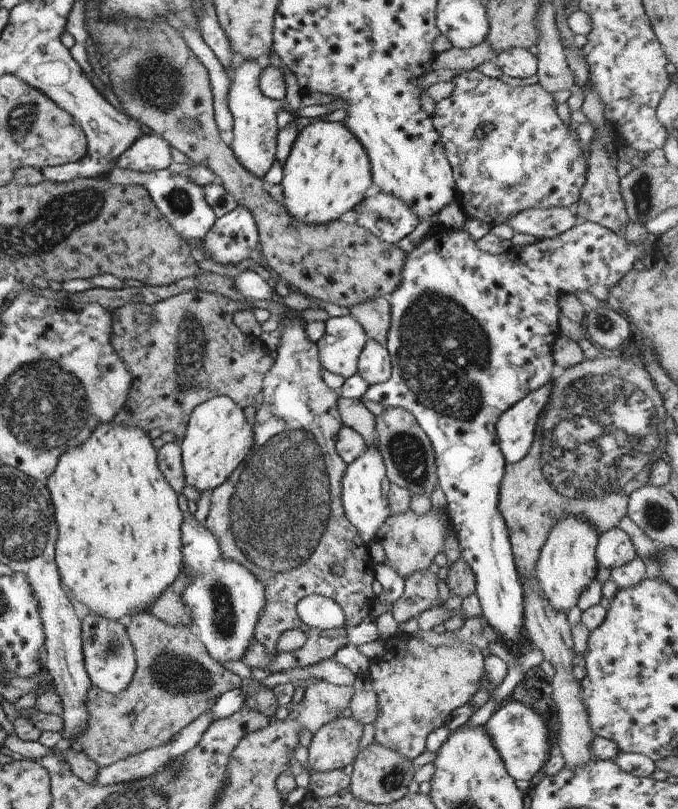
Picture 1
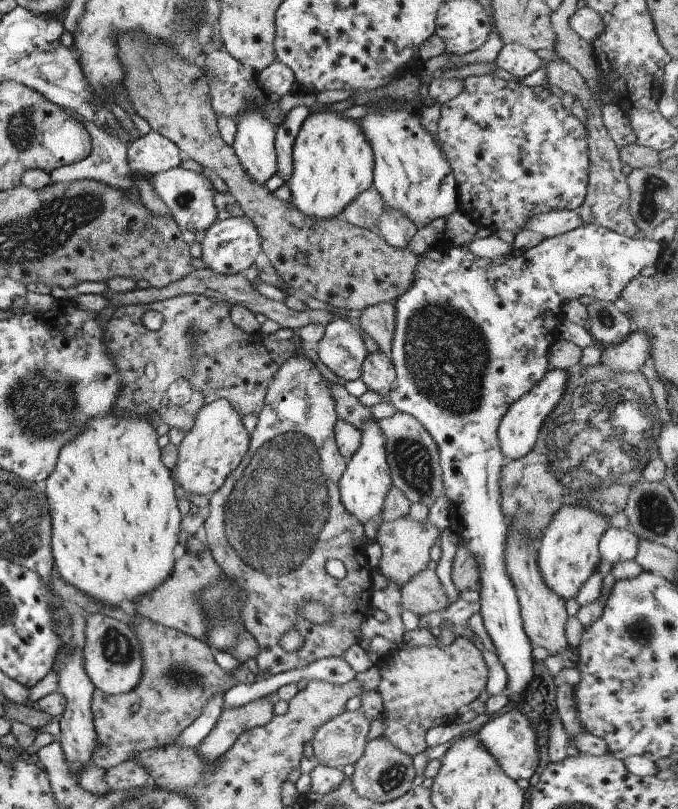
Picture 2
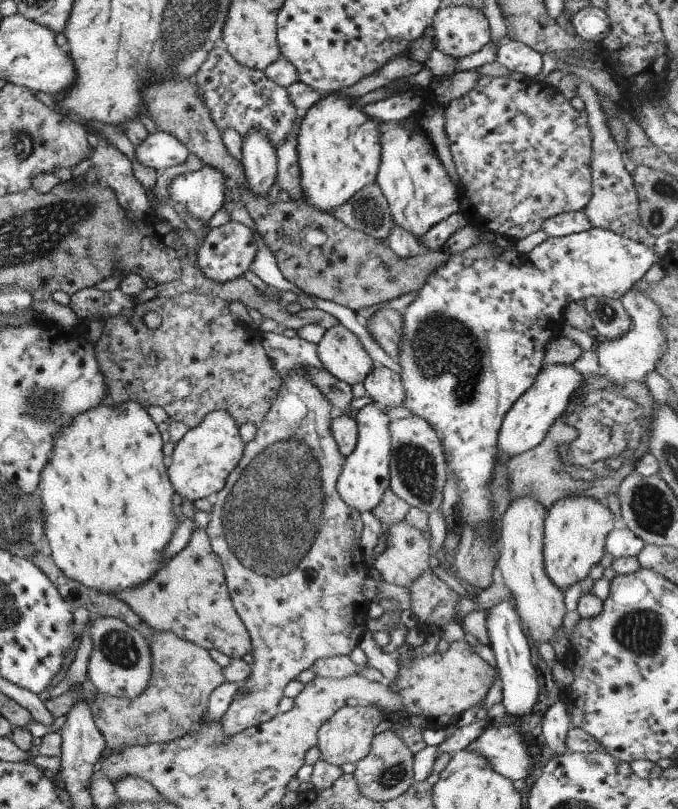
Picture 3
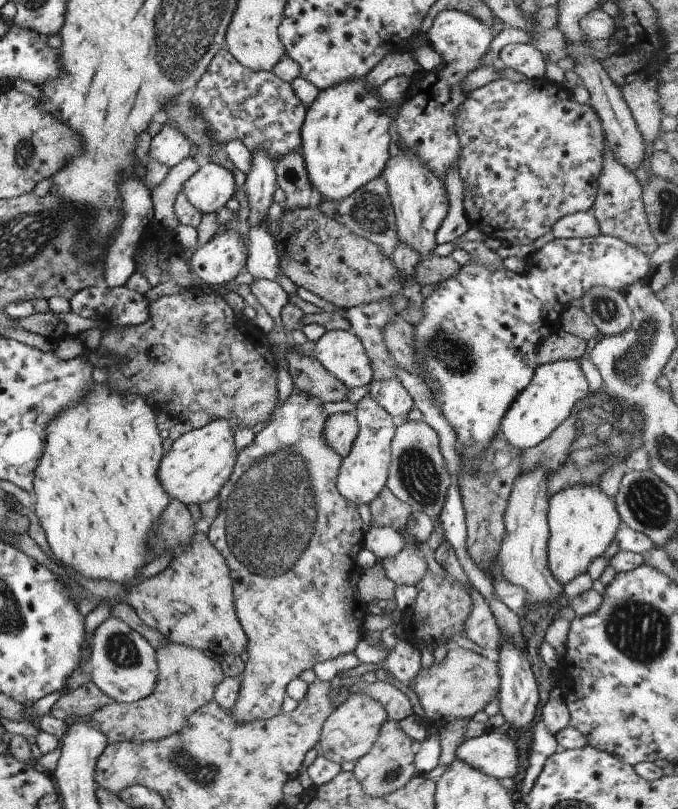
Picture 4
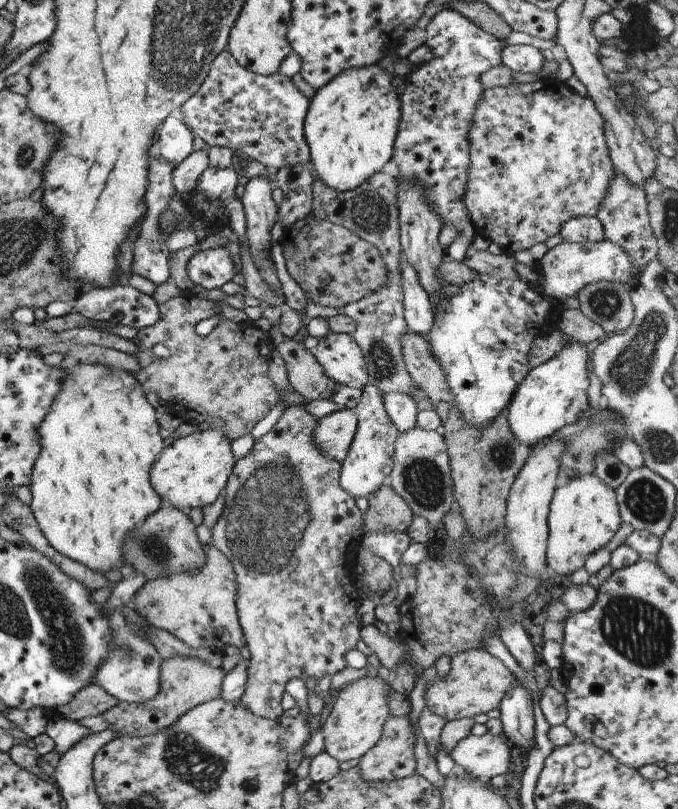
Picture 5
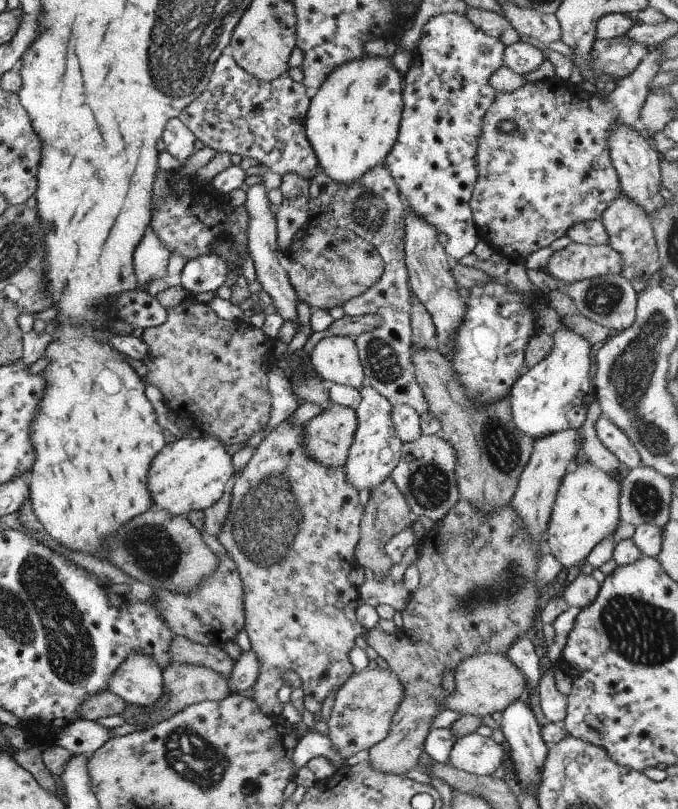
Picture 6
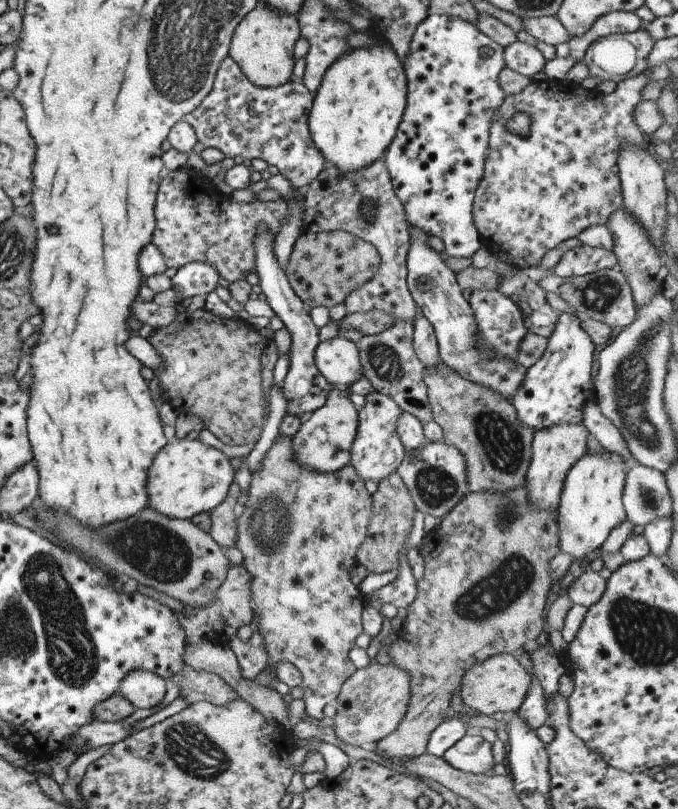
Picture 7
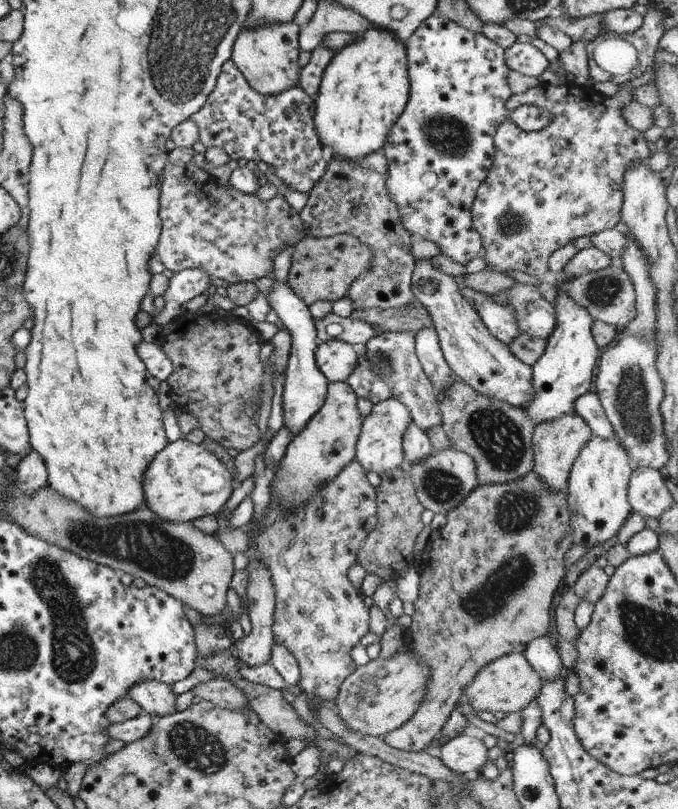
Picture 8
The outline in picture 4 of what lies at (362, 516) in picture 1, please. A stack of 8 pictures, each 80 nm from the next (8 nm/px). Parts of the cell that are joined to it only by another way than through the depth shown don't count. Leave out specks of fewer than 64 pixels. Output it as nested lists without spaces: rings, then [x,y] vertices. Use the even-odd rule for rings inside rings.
[[[365,393],[363,398],[356,402],[353,413],[357,419],[358,431],[349,454],[341,459],[334,486],[344,499],[358,506],[371,503],[386,484],[390,465],[390,442],[396,426],[391,423],[389,414],[369,393]]]

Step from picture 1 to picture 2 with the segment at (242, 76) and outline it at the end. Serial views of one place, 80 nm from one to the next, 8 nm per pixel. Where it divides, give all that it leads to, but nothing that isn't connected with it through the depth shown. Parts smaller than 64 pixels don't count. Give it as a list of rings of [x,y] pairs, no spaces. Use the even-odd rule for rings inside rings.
[[[248,107],[237,117],[231,146],[246,175],[259,186],[276,173],[275,125],[257,109]]]

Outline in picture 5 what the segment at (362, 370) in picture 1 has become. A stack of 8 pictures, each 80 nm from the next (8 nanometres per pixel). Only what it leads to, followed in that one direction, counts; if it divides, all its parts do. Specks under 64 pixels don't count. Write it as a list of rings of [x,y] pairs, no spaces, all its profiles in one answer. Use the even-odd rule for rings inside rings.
[[[400,392],[381,394],[383,408],[398,433],[407,432],[416,426],[415,415],[418,409],[411,398]]]

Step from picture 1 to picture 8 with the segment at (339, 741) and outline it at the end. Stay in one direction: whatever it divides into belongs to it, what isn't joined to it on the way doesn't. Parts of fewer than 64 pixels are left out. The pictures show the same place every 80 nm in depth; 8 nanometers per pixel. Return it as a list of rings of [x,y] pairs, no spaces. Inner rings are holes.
[[[402,646],[391,657],[377,657],[357,666],[341,683],[334,704],[350,729],[383,738],[384,734],[407,722],[417,710],[424,699],[429,676],[426,664],[418,661],[407,646]]]

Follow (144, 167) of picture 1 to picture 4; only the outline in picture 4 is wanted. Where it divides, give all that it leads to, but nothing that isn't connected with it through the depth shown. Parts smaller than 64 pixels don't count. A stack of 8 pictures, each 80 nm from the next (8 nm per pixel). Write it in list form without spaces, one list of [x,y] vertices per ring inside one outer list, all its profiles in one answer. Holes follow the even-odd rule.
[[[167,119],[158,134],[150,139],[149,154],[158,163],[173,167],[189,154],[190,145],[190,140]]]

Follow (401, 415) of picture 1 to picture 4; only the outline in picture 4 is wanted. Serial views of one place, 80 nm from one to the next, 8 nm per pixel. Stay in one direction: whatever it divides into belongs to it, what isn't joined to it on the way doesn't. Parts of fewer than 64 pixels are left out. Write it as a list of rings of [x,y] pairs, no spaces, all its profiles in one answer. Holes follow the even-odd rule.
[[[403,421],[396,426],[390,442],[390,465],[385,484],[401,502],[410,506],[411,511],[422,512],[432,520],[434,529],[426,541],[431,550],[435,550],[444,540],[444,532],[438,518],[451,480],[437,444],[437,433],[426,423]]]

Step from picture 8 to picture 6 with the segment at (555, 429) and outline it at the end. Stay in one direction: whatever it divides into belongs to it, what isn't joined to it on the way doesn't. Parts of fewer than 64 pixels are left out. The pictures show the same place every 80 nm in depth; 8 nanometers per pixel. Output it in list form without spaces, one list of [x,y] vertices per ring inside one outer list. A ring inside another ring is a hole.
[[[576,429],[560,430],[532,441],[532,453],[518,476],[517,488],[509,502],[522,518],[532,541],[540,541],[545,536],[557,489],[569,464],[577,460],[577,455],[581,453],[581,444],[582,436]]]

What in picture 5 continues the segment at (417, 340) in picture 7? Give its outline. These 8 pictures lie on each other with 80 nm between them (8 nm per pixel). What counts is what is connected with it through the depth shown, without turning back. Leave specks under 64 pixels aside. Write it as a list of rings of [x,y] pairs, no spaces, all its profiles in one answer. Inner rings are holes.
[[[400,254],[400,283],[403,293],[403,318],[408,330],[425,338],[434,321],[431,302],[419,284],[416,272],[406,261],[405,255]]]

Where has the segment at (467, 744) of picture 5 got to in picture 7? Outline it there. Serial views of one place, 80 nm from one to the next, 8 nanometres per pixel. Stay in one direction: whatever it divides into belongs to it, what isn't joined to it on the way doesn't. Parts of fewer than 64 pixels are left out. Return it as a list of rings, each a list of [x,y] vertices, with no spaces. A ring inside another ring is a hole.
[[[463,735],[443,752],[441,758],[453,768],[474,775],[481,774],[494,765],[491,744],[481,735]]]

